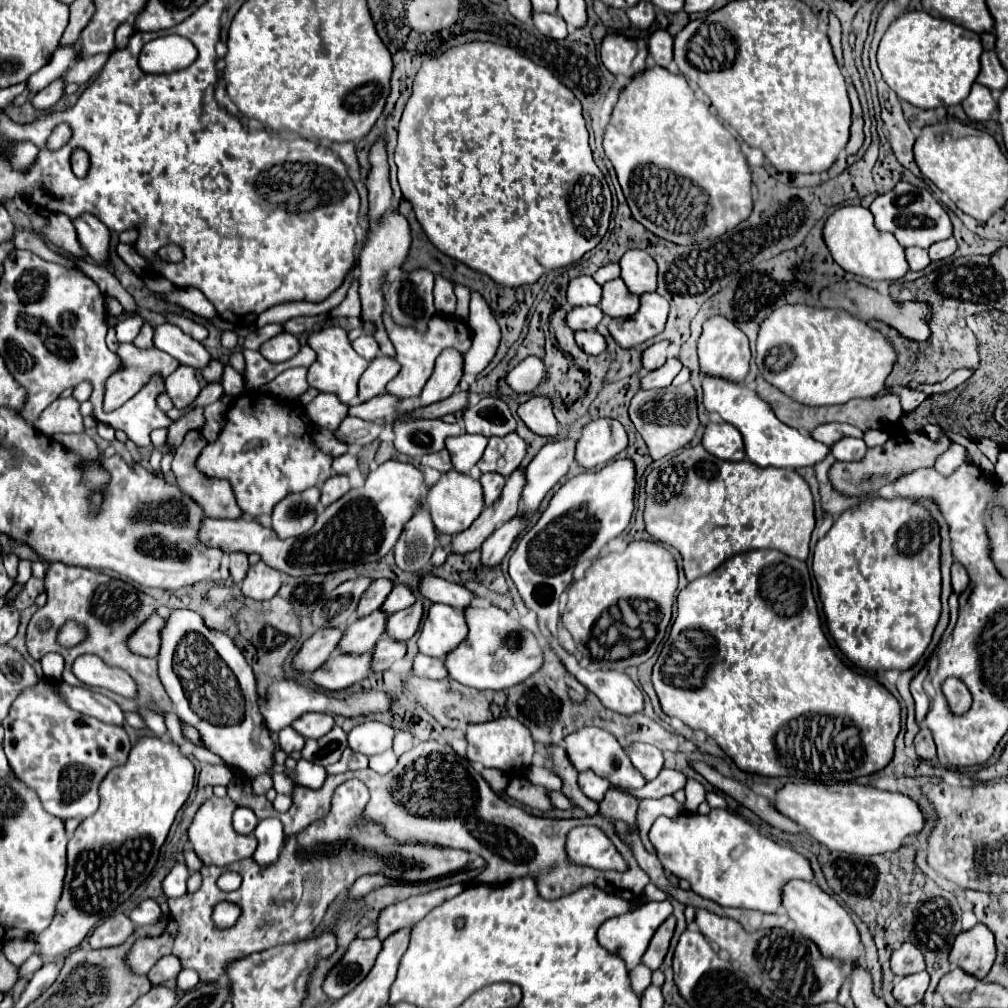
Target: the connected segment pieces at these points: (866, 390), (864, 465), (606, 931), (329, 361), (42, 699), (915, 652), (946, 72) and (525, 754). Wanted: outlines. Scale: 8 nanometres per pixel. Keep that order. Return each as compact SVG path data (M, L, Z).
M810 305L774 309L760 323L756 353L758 369L770 385L812 407L872 397L884 387L896 363L896 351L886 335L844 309L814 309Z
M902 433L892 437L888 443L882 447L872 447L872 455L866 455L860 463L834 463L830 469L830 481L836 491L842 495L850 497L866 497L866 495L876 495L880 487L894 483L900 475L912 473L916 469L924 467L934 467L936 459L950 447L950 439L944 437L938 443L932 443L924 433Z
M670 901L644 903L644 905L640 905L638 909L626 913L626 915L618 915L618 917L612 917L612 919L604 921L602 927L598 929L598 941L600 941L600 945L602 945L604 949L608 949L608 951L620 955L620 957L626 961L628 969L634 969L634 967L640 963L642 955L646 953L654 931L656 931L670 915L672 915L672 905L670 905Z
M324 327L320 331L310 333L308 345L316 353L316 361L308 367L308 383L310 383L310 387L320 389L324 393L336 393L340 397L340 401L344 401L344 403L356 401L358 379L366 371L368 361L362 359L352 349L350 339L348 339L348 333L342 327Z
M40 679L36 685L26 687L12 703L10 713L2 721L2 725L6 729L6 737L2 745L14 775L38 793L42 807L48 813L60 819L76 817L82 821L88 815L92 815L98 809L98 785L102 783L102 779L108 775L110 769L124 765L130 753L130 739L122 727L102 723L94 717L70 709L64 697L56 691L54 681L50 679L44 681Z
M872 497L866 499L850 509L846 509L832 525L832 529L816 543L814 549L814 563L812 563L812 571L820 589L820 601L826 613L826 621L828 621L828 631L834 637L838 649L860 669L866 671L880 671L880 669L908 669L912 667L922 653L926 651L928 643L932 641L932 633L934 627L938 623L940 617L940 525L936 523L936 519L930 515L930 511L916 503L914 499L882 499L882 497Z
M910 11L900 15L890 23L886 29L880 47L878 47L878 67L882 71L882 79L886 85L904 101L920 107L920 109L936 109L936 107L950 107L958 105L964 97L968 97L972 83L980 71L980 35L972 33L964 27L954 25L946 19L936 19L926 11Z
M494 719L488 723L472 723L466 729L466 741L468 741L468 761L482 763L484 767L494 767L500 771L518 771L530 765L534 755L534 741L528 733L528 729L516 721L516 719Z

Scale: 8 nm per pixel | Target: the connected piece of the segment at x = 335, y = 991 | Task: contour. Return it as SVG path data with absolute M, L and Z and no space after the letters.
M354 939L348 953L342 957L338 967L334 967L324 983L324 991L332 999L340 999L350 993L372 969L378 953L382 951L382 941L372 939Z

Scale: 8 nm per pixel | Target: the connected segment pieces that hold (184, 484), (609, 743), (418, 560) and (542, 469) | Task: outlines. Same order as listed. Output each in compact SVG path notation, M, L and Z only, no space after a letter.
M188 433L184 437L184 443L176 449L176 455L174 455L174 461L172 461L172 471L176 475L178 487L184 489L184 493L188 493L196 503L202 505L206 517L212 517L212 519L238 519L238 517L242 517L242 511L240 511L240 507L236 503L232 485L228 481L220 481L220 479L206 479L194 467L194 461L200 455L200 449L204 445L206 445L206 439L200 433Z
M582 727L582 729L566 735L562 739L562 747L566 749L570 763L578 773L594 771L598 777L610 781L610 785L616 785L620 789L638 789L644 785L642 775L634 769L634 765L630 763L630 757L620 747L616 737L612 733L600 729L600 727Z
M420 503L412 519L404 525L402 535L394 547L396 565L402 571L418 571L430 563L434 549L436 529L426 511L426 505Z
M552 439L548 441L538 455L526 467L526 487L522 491L522 513L530 515L538 509L540 501L548 495L548 491L568 473L574 463L576 439Z

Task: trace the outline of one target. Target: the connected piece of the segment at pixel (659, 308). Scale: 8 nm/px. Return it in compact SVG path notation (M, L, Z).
M644 293L640 297L640 309L626 319L612 319L608 325L610 335L622 349L632 349L664 331L668 315L668 301L658 293Z

